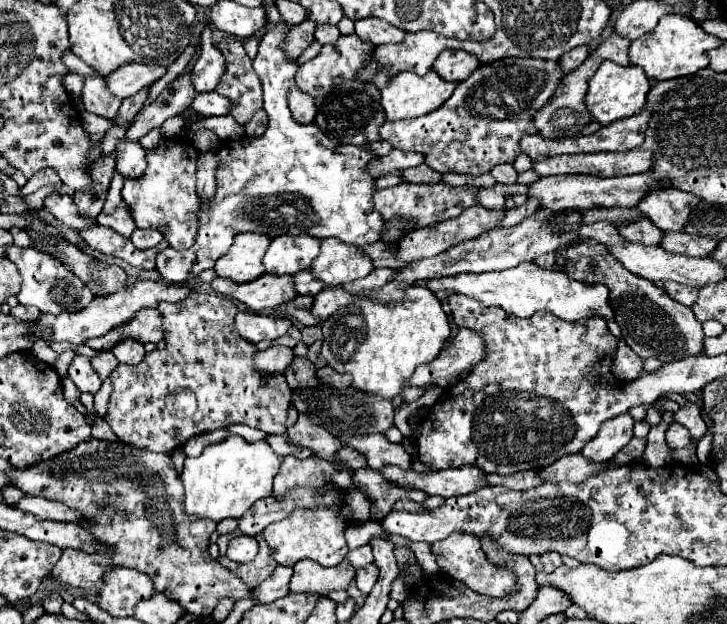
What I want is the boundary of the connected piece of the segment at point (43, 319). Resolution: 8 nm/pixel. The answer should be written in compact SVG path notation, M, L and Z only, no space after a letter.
M141 281L141 283L135 283L131 287L123 287L121 291L111 293L107 297L95 297L85 309L81 309L77 313L41 315L35 321L35 325L39 329L53 329L51 335L45 339L47 345L61 343L61 341L67 341L73 345L83 345L85 341L89 341L93 337L101 337L101 335L109 333L111 329L129 323L133 319L133 315L145 307L157 307L157 303L161 303L161 301L181 301L189 293L191 293L191 289L181 287L181 285L169 285L165 281Z

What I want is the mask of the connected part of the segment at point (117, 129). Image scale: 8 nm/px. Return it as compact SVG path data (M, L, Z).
M131 124L127 126L113 125L101 139L101 155L111 155L115 151L115 143L117 140L124 138L125 133Z

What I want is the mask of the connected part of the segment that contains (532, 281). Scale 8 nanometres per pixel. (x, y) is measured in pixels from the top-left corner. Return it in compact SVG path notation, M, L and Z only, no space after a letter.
M523 261L517 267L491 271L491 273L465 273L465 281L453 283L449 287L453 293L463 293L483 305L495 305L517 317L531 317L537 311L551 311L565 321L585 319L589 315L601 315L605 319L613 317L609 307L609 291L603 285L583 285L563 271L547 271L533 261Z

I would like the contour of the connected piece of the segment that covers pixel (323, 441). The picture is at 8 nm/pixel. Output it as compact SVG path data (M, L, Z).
M299 413L299 419L293 427L289 427L289 441L293 441L295 445L301 445L301 447L309 447L313 449L319 457L327 459L327 461L333 461L333 465L341 471L345 467L341 467L335 459L335 453L337 449L341 449L341 441L337 437L333 437L327 429L323 429L321 425L313 423L311 415L307 413Z

